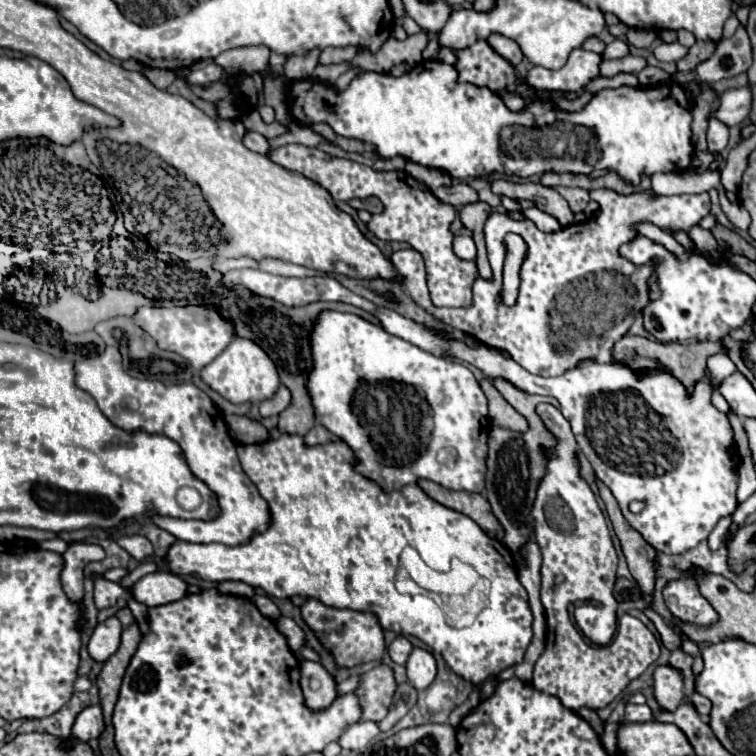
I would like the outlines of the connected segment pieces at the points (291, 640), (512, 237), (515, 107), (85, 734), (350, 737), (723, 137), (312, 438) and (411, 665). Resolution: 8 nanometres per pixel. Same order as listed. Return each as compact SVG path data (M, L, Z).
M286 616L276 618L276 628L284 634L284 638L288 640L288 646L292 650L298 650L304 646L304 632L300 630L300 626L292 618L286 618Z
M506 234L504 236L506 246L506 260L504 260L504 290L502 298L508 306L516 302L518 296L518 284L520 284L520 266L526 256L526 244L518 234Z
M508 92L508 94L502 94L502 96L504 96L502 100L504 100L504 104L508 106L508 110L512 110L512 112L520 112L520 110L524 110L526 102L524 102L518 94L510 94L510 92Z
M88 706L88 708L84 708L84 710L78 714L70 738L88 742L88 740L96 740L102 732L104 732L102 708L100 708L100 706Z
M364 722L364 724L352 724L344 734L338 738L338 744L348 750L364 748L374 736L380 734L380 728L376 722Z
M710 120L706 140L708 140L710 152L722 152L728 144L728 128L718 120Z
M316 424L316 426L304 436L306 446L318 446L318 444L324 444L324 442L334 442L334 440L338 440L338 438L336 438L332 432L324 430L324 426L320 426L320 424Z
M414 648L412 654L408 656L406 672L408 672L410 684L416 686L416 690L424 690L432 684L436 676L436 660L428 650Z

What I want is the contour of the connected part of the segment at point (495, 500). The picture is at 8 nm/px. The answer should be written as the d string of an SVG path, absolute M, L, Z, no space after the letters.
M502 378L494 380L494 386L502 392L502 396L528 418L530 430L526 434L510 432L504 428L492 428L488 438L488 474L486 474L486 498L492 506L494 516L500 520L500 524L506 530L504 544L510 552L520 552L530 540L534 540L534 524L532 524L532 502L536 498L536 490L540 484L540 478L544 478L544 450L552 450L552 434L544 430L544 422L540 422L540 416L536 414L536 406L540 402L556 404L550 396L532 396L510 382L504 382Z

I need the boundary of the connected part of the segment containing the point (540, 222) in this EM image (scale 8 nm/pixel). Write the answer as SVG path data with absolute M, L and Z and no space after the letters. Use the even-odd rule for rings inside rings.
M534 206L534 208L524 210L522 214L524 214L526 218L530 218L530 220L532 220L540 230L544 230L544 232L556 232L556 230L560 230L558 220L556 220L556 218L552 218L550 214L546 214L546 212L538 210L536 206Z

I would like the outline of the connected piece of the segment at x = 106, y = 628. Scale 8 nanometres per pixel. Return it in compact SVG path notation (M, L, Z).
M116 616L108 618L106 622L100 622L88 642L90 656L98 662L106 662L118 650L120 634L122 634L122 624Z

